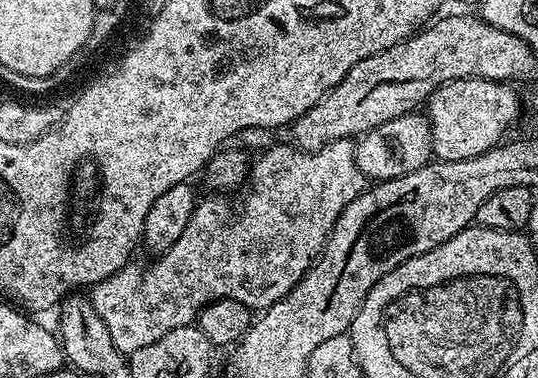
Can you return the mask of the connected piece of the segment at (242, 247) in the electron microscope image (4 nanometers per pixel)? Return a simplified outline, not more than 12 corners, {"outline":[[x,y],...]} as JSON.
{"outline":[[352,139],[270,148],[141,275],[91,288],[126,357],[215,299],[274,305],[366,189]]}

